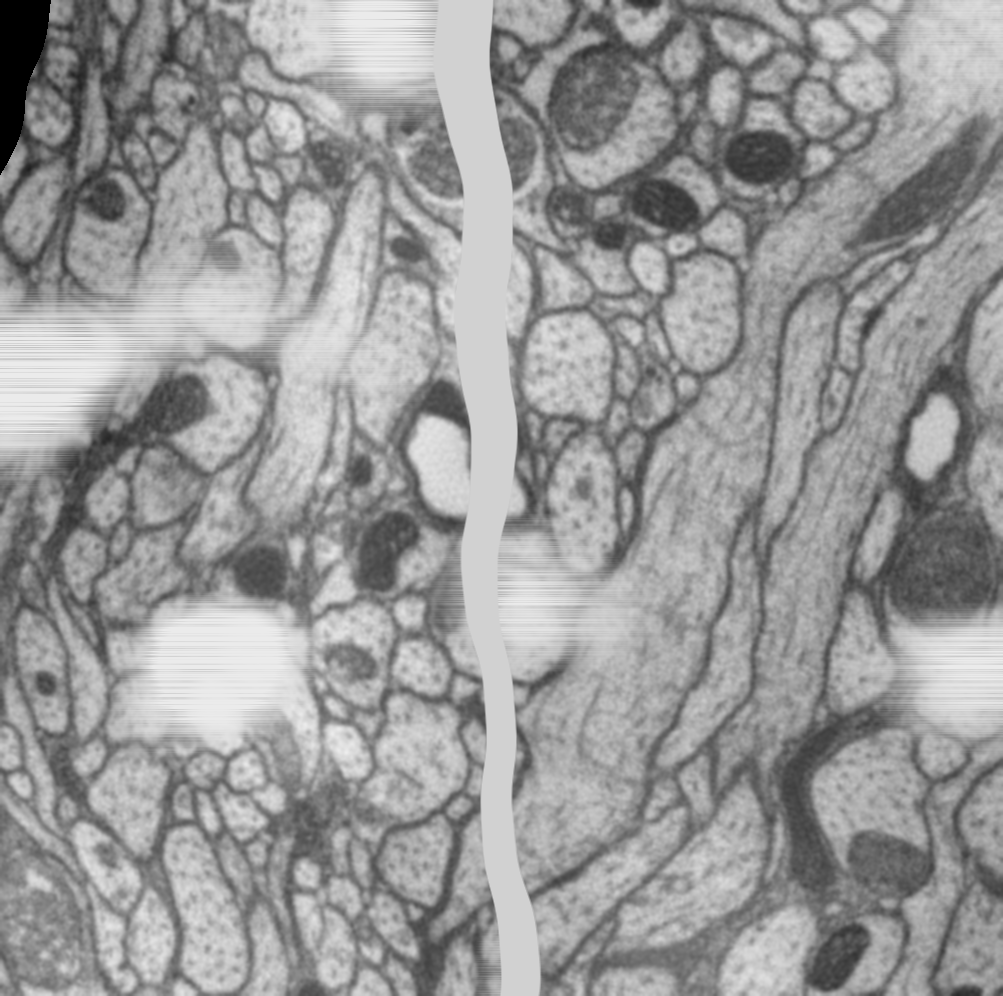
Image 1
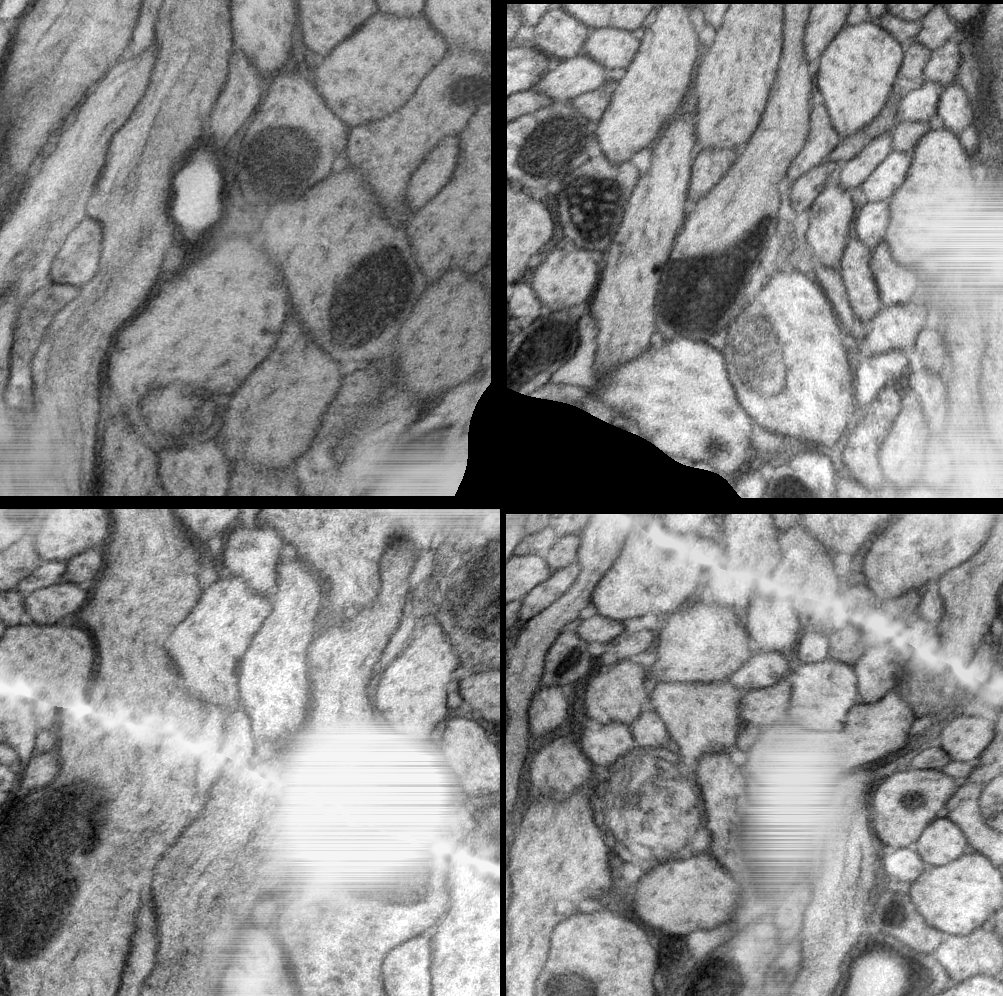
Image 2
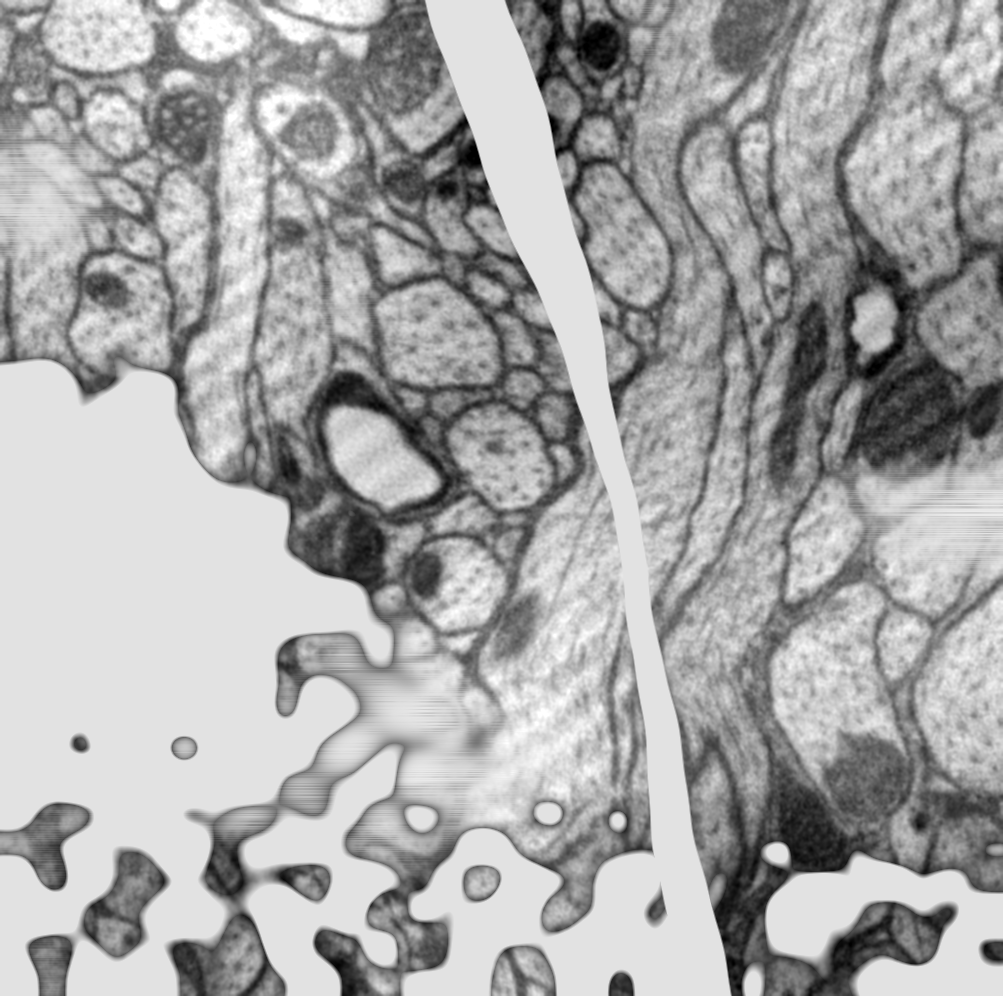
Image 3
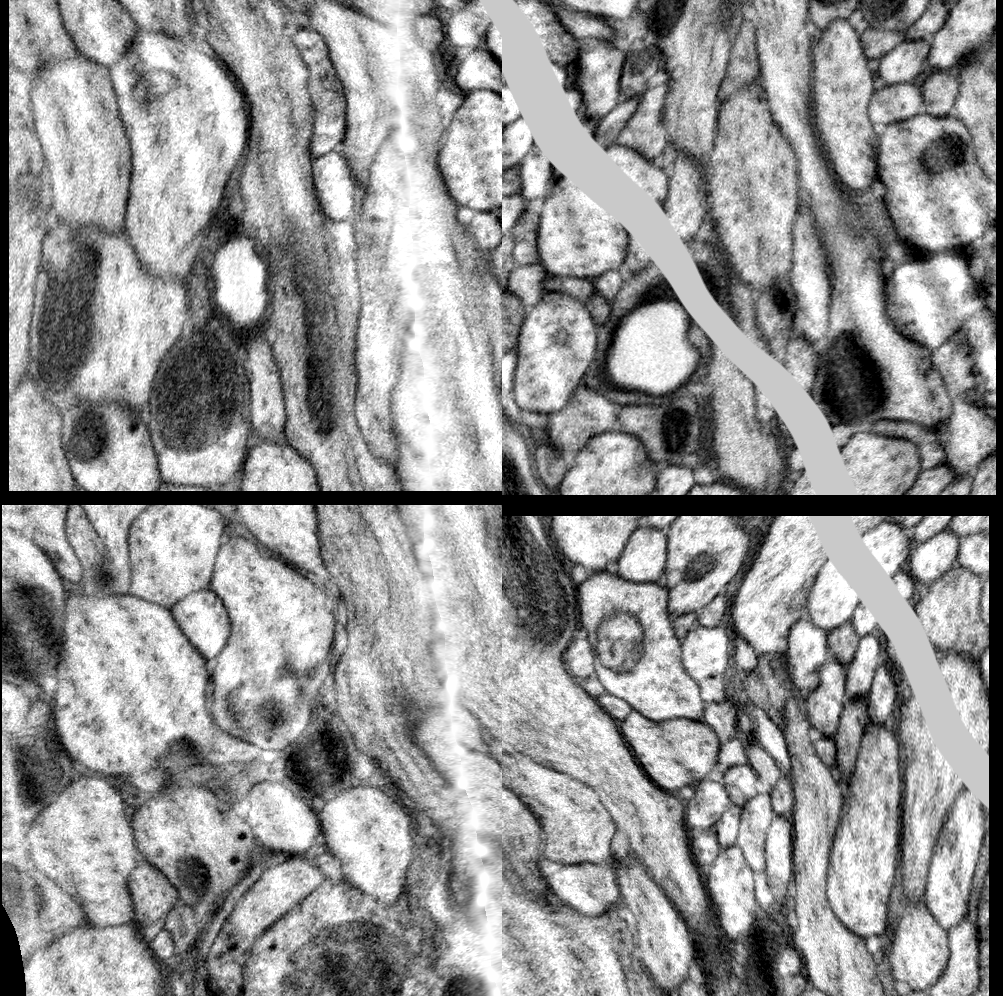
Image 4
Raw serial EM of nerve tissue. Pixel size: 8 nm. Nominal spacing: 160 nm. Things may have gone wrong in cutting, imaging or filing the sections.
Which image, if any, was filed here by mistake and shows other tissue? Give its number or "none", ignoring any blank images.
none

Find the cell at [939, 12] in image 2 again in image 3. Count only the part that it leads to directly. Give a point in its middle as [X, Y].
[523, 385]

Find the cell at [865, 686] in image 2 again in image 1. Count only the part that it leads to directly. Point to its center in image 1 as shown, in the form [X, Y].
[246, 772]

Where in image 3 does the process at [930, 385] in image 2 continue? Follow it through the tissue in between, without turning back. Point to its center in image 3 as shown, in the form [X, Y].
[640, 37]

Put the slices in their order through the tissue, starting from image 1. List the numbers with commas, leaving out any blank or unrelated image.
1, 3, 4, 2

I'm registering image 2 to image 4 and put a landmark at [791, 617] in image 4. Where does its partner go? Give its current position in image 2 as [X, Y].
[875, 700]

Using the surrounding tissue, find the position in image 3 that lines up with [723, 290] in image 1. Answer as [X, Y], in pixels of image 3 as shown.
[625, 206]

